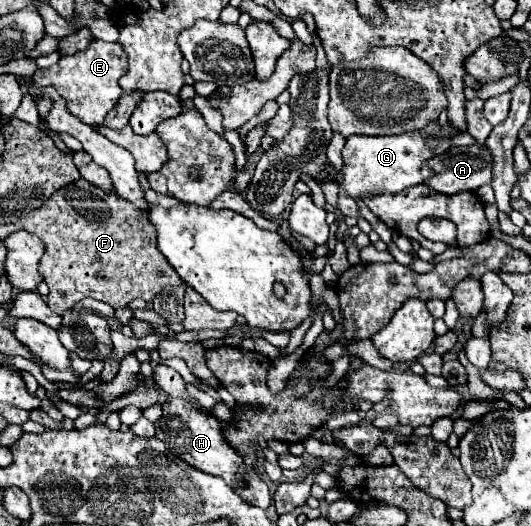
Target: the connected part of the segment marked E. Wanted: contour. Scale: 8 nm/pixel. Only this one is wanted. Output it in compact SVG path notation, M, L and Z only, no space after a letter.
M92 39L88 49L60 57L60 61L48 69L38 69L34 73L34 85L36 87L56 87L58 95L66 101L66 107L74 117L80 121L86 121L86 125L100 125L108 111L120 101L122 89L118 85L118 79L126 71L126 53L122 53L122 45L118 43L104 43L98 39Z

